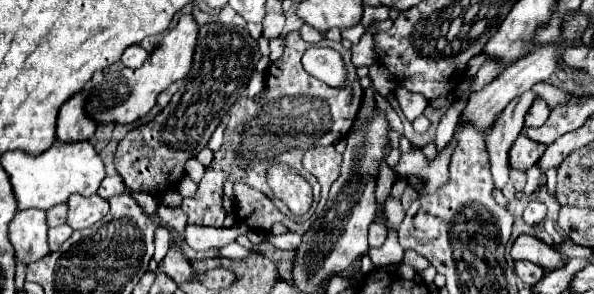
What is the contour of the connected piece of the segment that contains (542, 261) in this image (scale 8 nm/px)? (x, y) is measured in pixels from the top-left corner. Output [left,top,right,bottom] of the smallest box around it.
[511,234,561,268]

